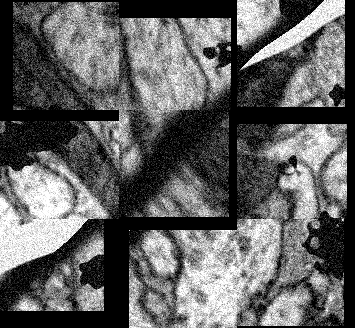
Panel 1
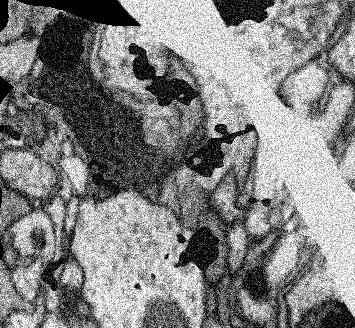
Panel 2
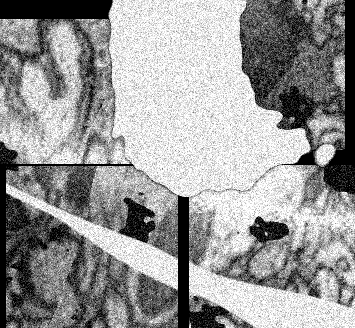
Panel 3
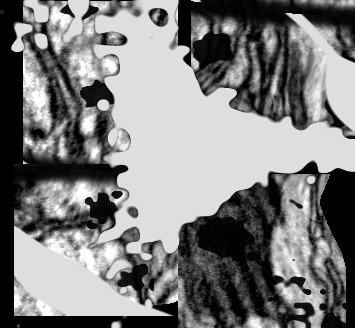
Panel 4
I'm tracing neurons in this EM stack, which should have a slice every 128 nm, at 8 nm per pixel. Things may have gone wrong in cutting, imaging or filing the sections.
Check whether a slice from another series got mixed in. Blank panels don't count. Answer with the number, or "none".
none

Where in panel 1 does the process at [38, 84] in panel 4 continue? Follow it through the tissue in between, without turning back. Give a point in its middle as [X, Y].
[90, 32]

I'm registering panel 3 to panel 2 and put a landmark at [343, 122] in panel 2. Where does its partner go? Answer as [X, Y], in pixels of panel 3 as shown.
[37, 90]

